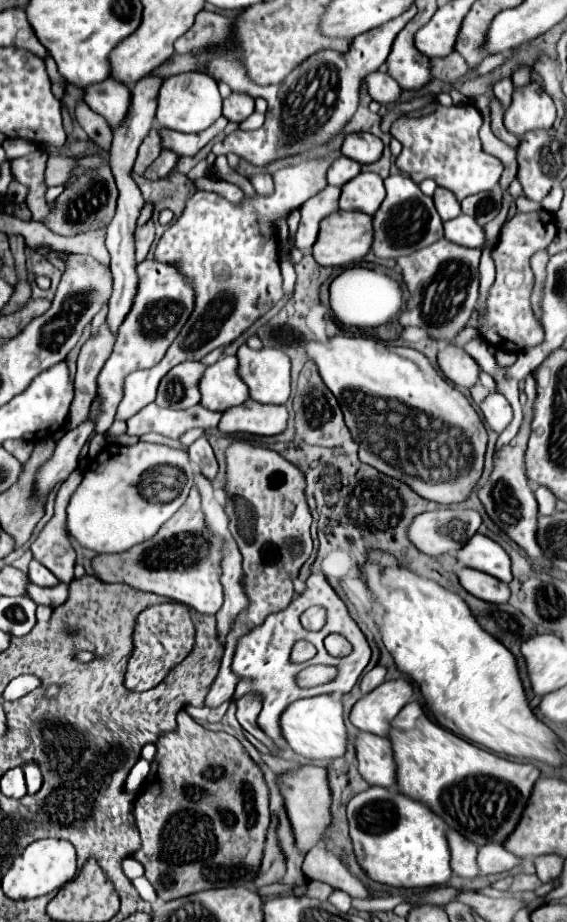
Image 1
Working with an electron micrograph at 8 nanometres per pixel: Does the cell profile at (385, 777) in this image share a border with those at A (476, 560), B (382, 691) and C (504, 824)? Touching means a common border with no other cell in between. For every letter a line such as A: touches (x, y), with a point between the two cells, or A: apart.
A: apart
B: touches (374, 733)
C: touches (393, 760)

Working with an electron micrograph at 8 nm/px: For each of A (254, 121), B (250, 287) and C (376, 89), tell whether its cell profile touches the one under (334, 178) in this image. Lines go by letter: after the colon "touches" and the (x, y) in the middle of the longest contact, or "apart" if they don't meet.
A: apart
B: touches (329, 167)
C: apart

